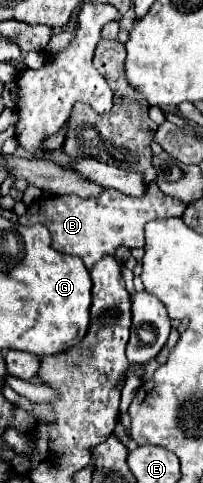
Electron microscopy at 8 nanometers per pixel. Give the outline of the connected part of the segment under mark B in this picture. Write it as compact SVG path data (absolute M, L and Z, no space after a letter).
M156 183L148 185L148 193L144 197L128 197L124 193L120 193L118 189L102 189L102 193L98 197L76 197L76 195L42 195L40 199L36 199L34 203L28 205L26 215L22 215L18 219L20 225L34 225L34 223L42 223L48 227L50 235L52 235L52 247L60 253L66 255L76 255L84 261L84 265L88 269L92 269L92 265L96 265L104 255L116 255L118 247L126 247L126 249L134 249L134 247L142 247L144 245L144 225L152 219L158 217L182 217L186 205L180 199L168 197L164 193L160 193Z

